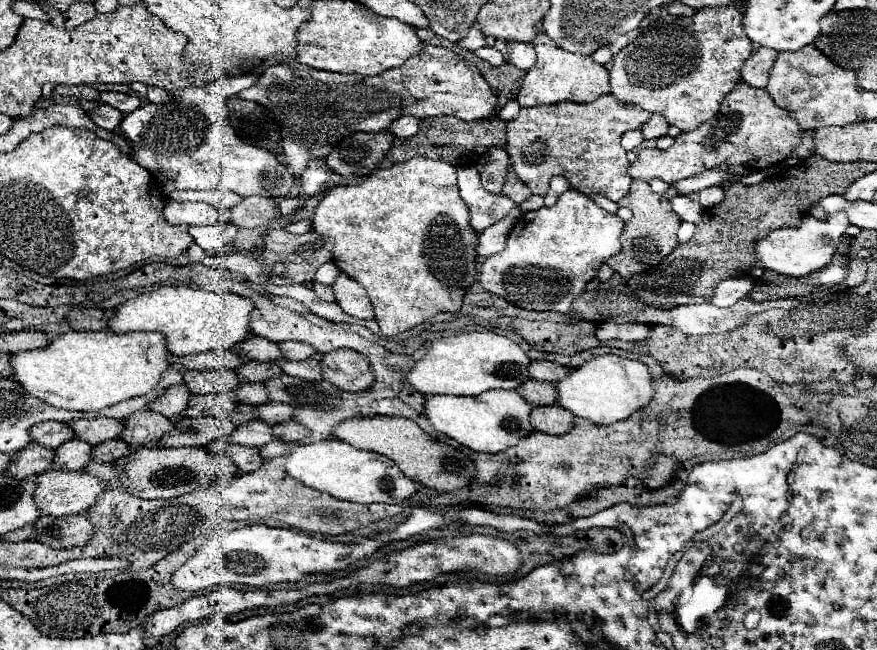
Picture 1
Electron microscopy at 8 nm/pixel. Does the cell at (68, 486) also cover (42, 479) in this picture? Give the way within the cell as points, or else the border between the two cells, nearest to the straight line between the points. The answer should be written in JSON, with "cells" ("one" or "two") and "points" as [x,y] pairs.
{"cells":"one","points":[[55,486]]}

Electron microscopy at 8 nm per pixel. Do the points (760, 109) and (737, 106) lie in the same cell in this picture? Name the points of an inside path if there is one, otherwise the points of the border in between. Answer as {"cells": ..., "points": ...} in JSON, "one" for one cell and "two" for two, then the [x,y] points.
{"cells":"one","points":[[748,107]]}

